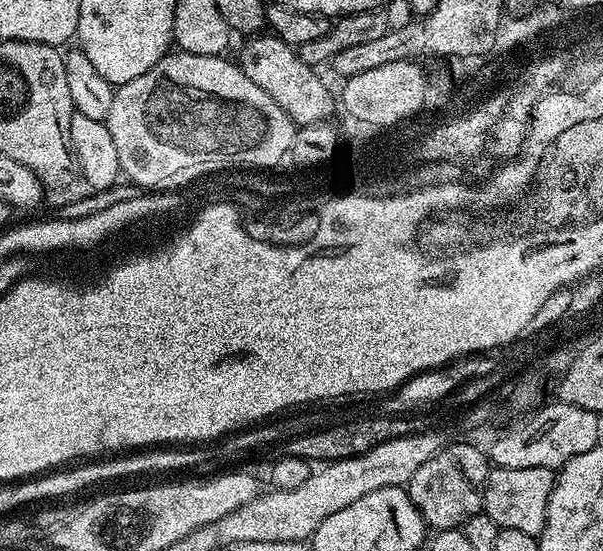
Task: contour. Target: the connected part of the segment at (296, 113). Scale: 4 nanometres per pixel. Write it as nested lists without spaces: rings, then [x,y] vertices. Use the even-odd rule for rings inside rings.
[[[258,34],[250,36],[244,41],[241,48],[241,60],[239,66],[255,86],[267,90],[275,102],[284,110],[297,126],[311,124],[323,124],[330,119],[329,115],[335,108],[335,96],[325,89],[321,81],[321,72],[318,69],[307,66],[305,62],[299,62],[297,50],[294,45],[283,42],[272,34]]]

